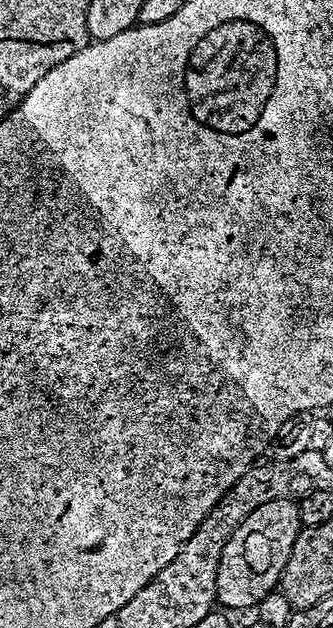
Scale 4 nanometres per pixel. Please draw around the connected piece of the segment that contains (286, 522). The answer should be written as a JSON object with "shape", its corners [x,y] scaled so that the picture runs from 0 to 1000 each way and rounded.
{"shape":[[[883,795],[811,796],[718,831],[658,892],[649,917],[652,959],[682,971],[760,968],[775,957],[838,933],[883,858],[907,838]]]}

